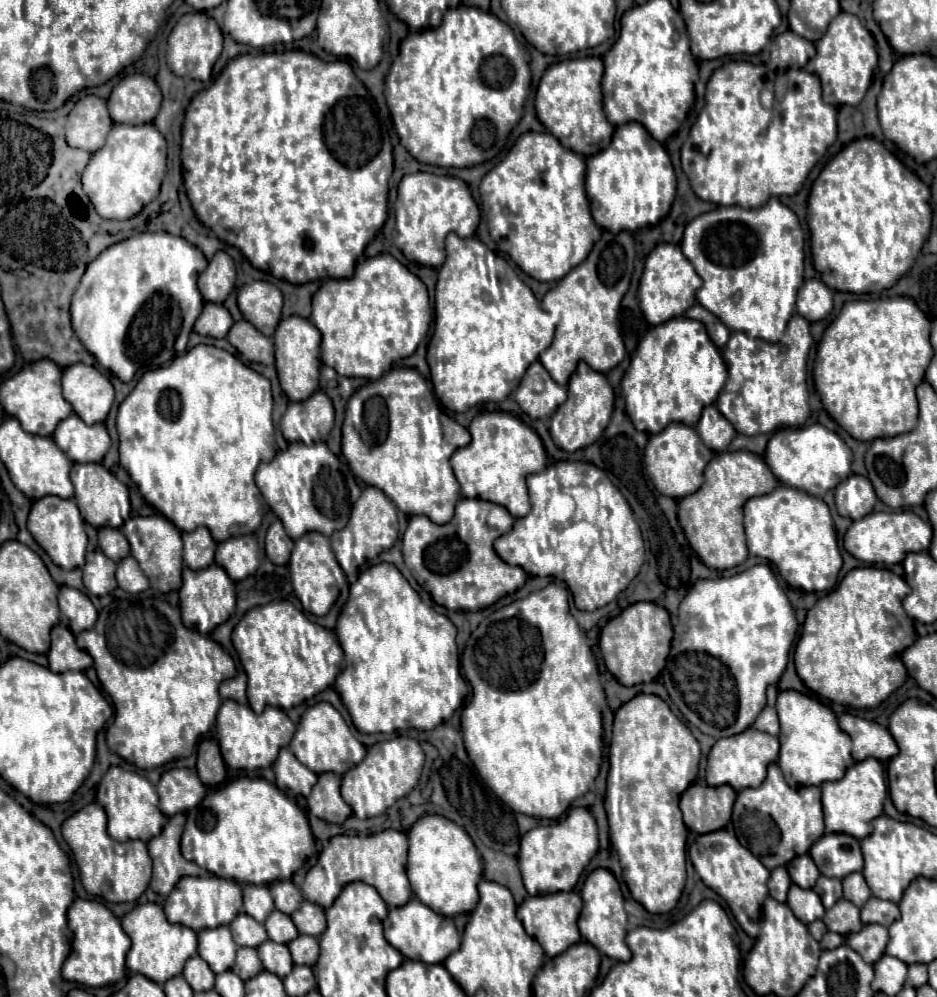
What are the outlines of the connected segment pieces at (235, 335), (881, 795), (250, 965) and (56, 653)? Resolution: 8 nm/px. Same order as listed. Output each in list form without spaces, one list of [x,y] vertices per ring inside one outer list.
[[[237,321],[229,335],[227,341],[241,353],[241,357],[249,363],[263,363],[263,365],[273,365],[275,355],[273,355],[273,341],[267,339],[263,333],[255,331],[251,323]]]
[[[877,759],[859,761],[845,773],[843,779],[823,783],[821,791],[827,833],[845,833],[855,839],[863,839],[871,833],[871,821],[883,813],[883,801],[887,795],[883,767]]]
[[[239,947],[237,951],[237,961],[233,965],[233,971],[243,979],[251,979],[255,977],[259,971],[263,969],[261,965],[261,959],[257,955],[257,949],[251,949],[251,947]]]
[[[57,625],[51,631],[51,649],[47,653],[49,669],[53,673],[87,671],[93,667],[93,659],[75,645],[75,635],[65,625]]]

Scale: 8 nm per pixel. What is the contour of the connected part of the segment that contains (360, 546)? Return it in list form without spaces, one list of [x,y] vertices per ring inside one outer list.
[[[365,487],[351,511],[351,519],[349,519],[347,527],[343,531],[335,531],[335,535],[331,535],[331,547],[333,547],[339,565],[345,571],[345,575],[349,575],[349,579],[355,581],[359,567],[365,565],[367,561],[375,559],[379,553],[389,551],[393,547],[393,543],[397,541],[397,537],[399,537],[397,507],[377,487]]]

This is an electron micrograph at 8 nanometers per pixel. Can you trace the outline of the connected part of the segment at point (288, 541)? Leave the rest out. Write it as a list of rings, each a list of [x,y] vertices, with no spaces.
[[[277,519],[269,531],[267,531],[267,539],[265,539],[265,551],[271,563],[275,565],[287,565],[291,551],[293,551],[293,539],[285,533],[283,523]]]

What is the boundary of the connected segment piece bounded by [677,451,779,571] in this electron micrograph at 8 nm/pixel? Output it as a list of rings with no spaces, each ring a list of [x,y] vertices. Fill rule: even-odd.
[[[723,451],[723,455],[715,455],[715,459],[711,459],[711,463],[705,467],[705,483],[699,491],[679,499],[679,525],[685,531],[685,537],[691,545],[691,549],[699,555],[699,559],[709,567],[709,569],[731,569],[741,565],[747,559],[747,543],[745,543],[745,531],[743,531],[743,505],[747,499],[755,497],[755,495],[765,495],[771,493],[775,487],[779,485],[779,481],[775,479],[775,475],[771,473],[771,469],[767,467],[767,463],[749,451]]]

